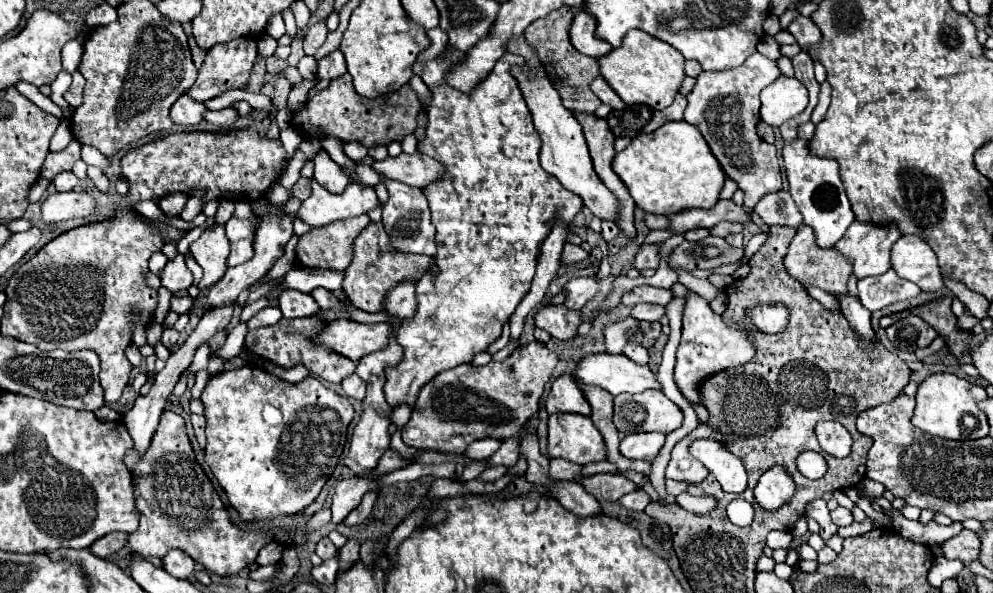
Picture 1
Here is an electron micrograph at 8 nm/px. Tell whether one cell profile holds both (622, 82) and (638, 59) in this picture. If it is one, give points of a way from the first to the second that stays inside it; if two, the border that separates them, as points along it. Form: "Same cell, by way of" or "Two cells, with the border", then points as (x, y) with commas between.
Same cell, by way of (626, 72)

